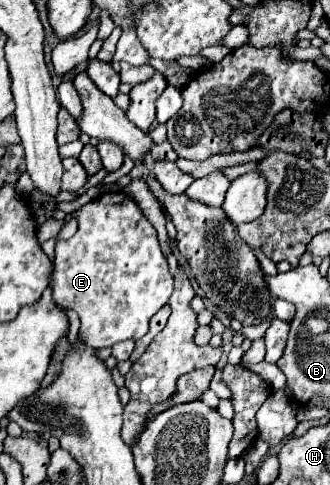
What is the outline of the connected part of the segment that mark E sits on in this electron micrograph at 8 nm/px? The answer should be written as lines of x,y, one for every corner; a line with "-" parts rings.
106,191
102,195
98,195
94,201
86,203
80,211
74,213
74,217
78,219
78,231
74,237
70,237
68,241
62,241
62,239
56,239
56,247
54,247
54,275
52,275
52,299
60,305
60,307
66,307
66,309
72,309
78,313
82,325
80,325
80,339
94,347
94,349
100,349
100,347
112,347
114,343
118,341
126,341
126,339
140,339
142,335
146,335
148,331
148,321
150,317
164,305
168,303
170,295
172,295
172,289
174,289
174,281
172,281
172,273
170,273
170,267
168,267
168,261
160,249
160,243
156,239
156,229
152,227
152,223
144,217
144,213
140,211
140,207
136,205
136,201
126,195
124,191

